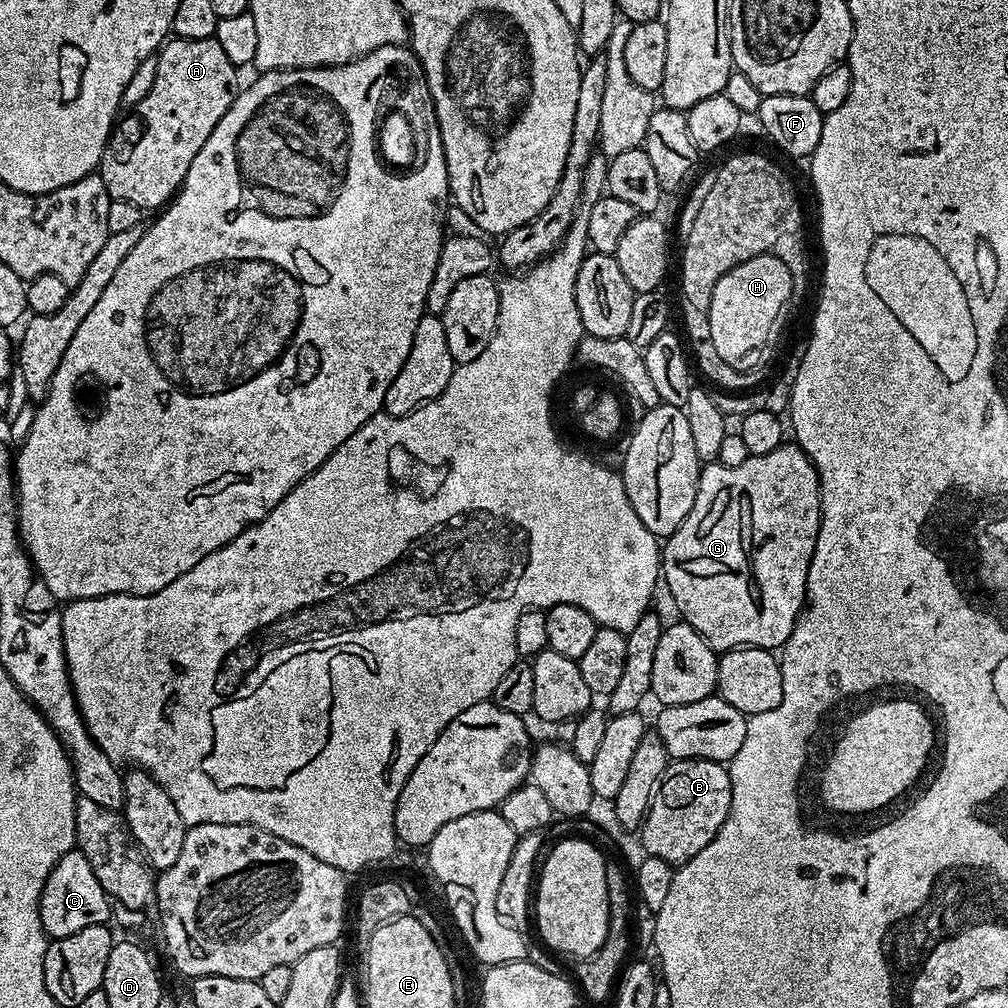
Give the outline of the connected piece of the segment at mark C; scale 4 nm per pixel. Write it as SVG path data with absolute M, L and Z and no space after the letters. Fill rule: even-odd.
M78 850L67 852L50 870L40 895L40 917L44 932L52 940L61 940L70 934L78 934L78 930L86 930L86 926L108 924L113 905L104 893L102 882L94 878L94 870L90 870L90 862Z

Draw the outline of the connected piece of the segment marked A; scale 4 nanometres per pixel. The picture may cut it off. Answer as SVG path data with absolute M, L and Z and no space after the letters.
M172 38L159 49L157 55L157 76L149 92L135 107L115 121L108 144L100 156L98 174L106 182L106 190L113 200L134 202L134 206L145 210L160 210L175 197L190 170L190 162L202 150L206 138L218 126L222 114L230 110L241 90L242 81L237 65L226 58L222 46L213 38L210 40L181 40Z

